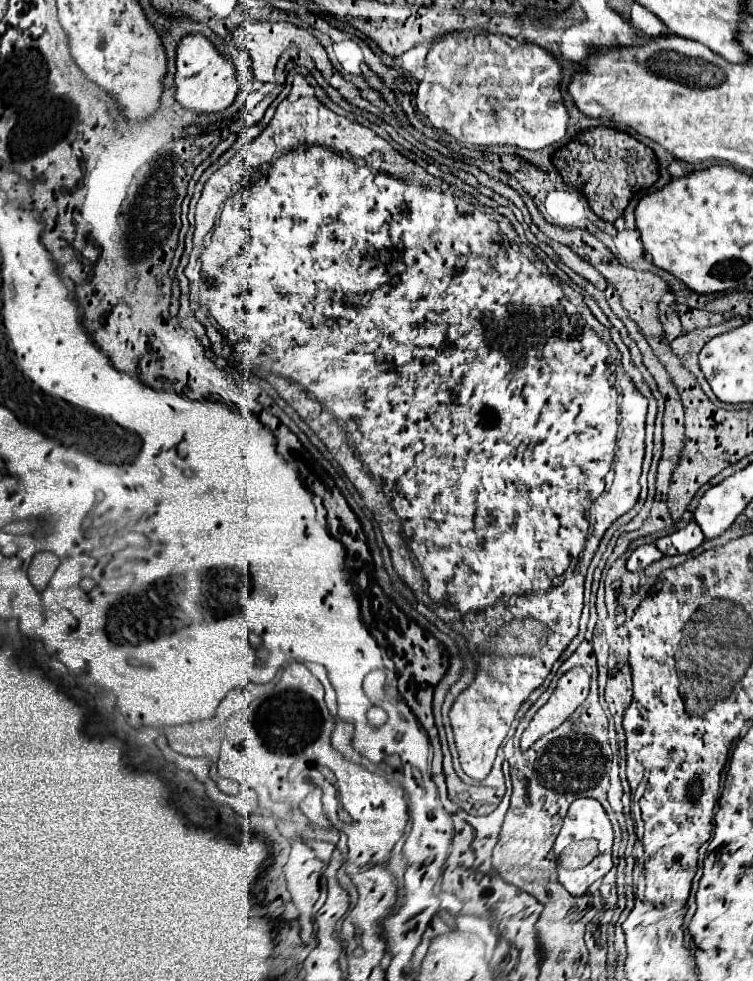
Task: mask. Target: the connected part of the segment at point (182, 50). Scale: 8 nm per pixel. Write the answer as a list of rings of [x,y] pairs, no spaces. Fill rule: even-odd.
[[[188,34],[184,36],[180,42],[178,42],[178,48],[176,48],[176,100],[186,106],[188,110],[194,110],[194,112],[220,112],[224,110],[226,106],[230,106],[236,98],[236,92],[238,92],[238,84],[236,84],[236,64],[226,58],[224,54],[220,54],[216,50],[216,46],[204,38],[202,34]]]

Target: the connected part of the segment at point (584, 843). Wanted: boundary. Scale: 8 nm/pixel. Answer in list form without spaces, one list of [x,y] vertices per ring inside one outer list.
[[[578,798],[568,808],[564,826],[554,842],[554,854],[558,856],[558,880],[572,896],[582,896],[588,886],[604,878],[612,868],[612,824],[602,804],[594,798]]]

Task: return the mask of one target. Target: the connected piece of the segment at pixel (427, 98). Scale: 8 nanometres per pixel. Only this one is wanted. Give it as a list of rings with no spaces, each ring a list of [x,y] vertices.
[[[452,32],[432,46],[416,106],[434,128],[474,146],[512,144],[540,150],[556,144],[568,130],[568,110],[560,92],[562,66],[546,48],[506,36]]]

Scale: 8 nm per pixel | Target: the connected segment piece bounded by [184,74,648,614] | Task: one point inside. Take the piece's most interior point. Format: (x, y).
(411, 327)

